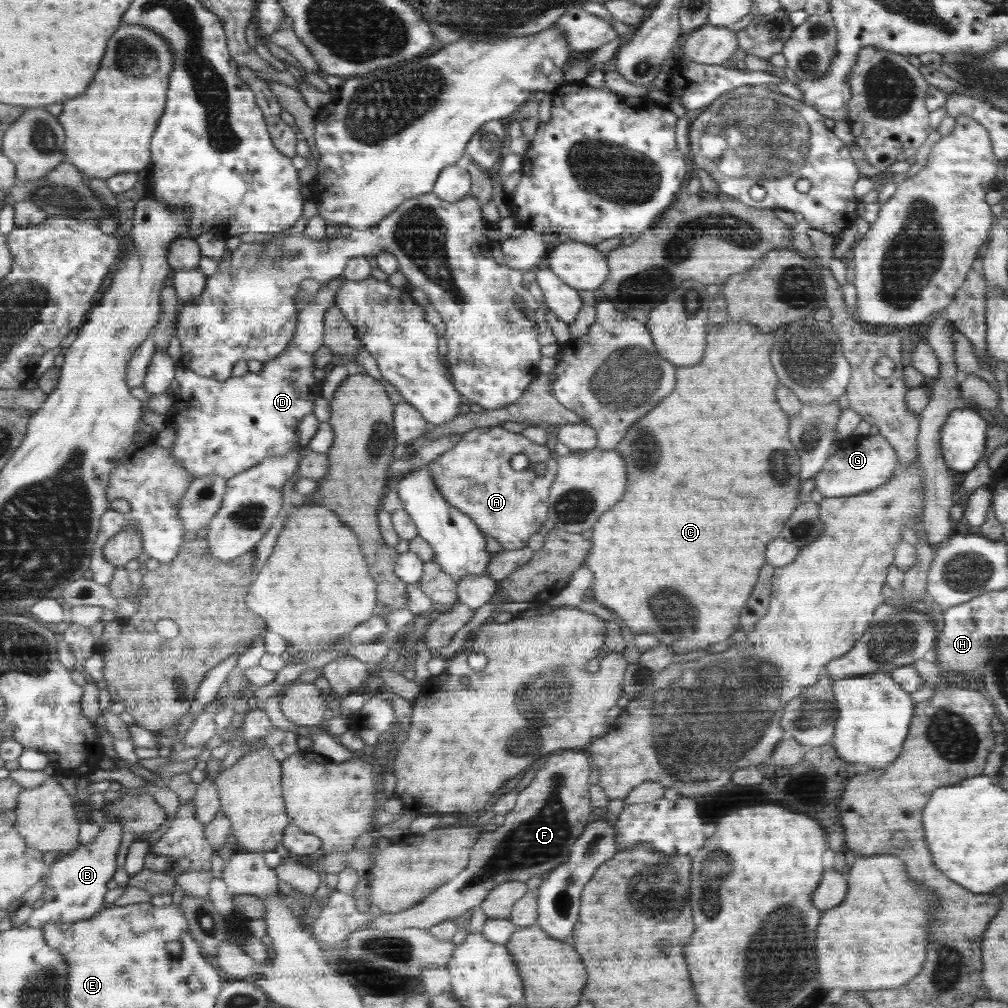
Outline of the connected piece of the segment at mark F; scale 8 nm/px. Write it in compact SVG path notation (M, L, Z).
M573 749L556 754L556 756L550 756L546 760L544 768L536 774L536 778L522 792L518 793L514 808L505 815L504 824L495 831L479 833L479 840L471 852L470 862L462 872L459 872L454 879L451 879L438 890L431 892L422 903L418 903L415 907L397 913L384 913L383 915L377 915L373 911L373 918L369 920L365 928L378 929L382 932L402 930L403 928L429 930L430 927L443 923L445 920L457 921L466 911L478 908L499 884L514 880L526 883L530 878L534 878L534 876L544 877L553 868L568 862L571 854L570 848L573 848L574 840L583 834L582 830L592 816L592 804L590 804L590 794L588 794L590 774L592 774L590 762L581 750Z

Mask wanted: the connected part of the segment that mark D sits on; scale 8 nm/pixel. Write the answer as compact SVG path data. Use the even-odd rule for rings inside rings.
M341 274L334 279L327 280L326 285L322 286L316 295L309 298L308 304L300 310L298 332L291 346L280 356L263 363L259 372L248 371L244 376L221 381L202 376L192 369L178 364L177 381L181 389L181 396L177 399L177 413L172 413L168 426L175 428L175 432L177 432L173 448L179 464L193 472L198 479L217 475L230 480L271 456L284 456L291 450L300 447L296 428L304 416L313 413L314 402L322 390L322 382L318 382L313 372L316 367L315 352L322 346L323 337L326 335L324 316L326 316L326 310L335 304L337 297L334 295L343 286L344 281Z

